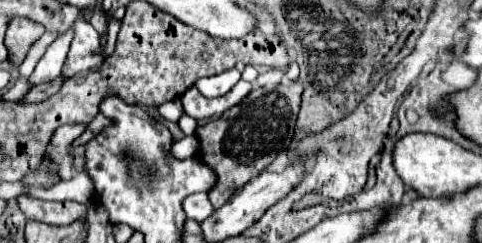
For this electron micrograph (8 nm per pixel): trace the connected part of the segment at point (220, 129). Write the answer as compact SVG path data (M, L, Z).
M276 87L268 93L264 89L254 89L240 105L228 109L220 119L196 129L196 137L200 139L200 159L218 175L218 181L210 191L210 201L216 209L222 207L236 189L260 175L276 159L280 149L288 147L300 111L300 97L302 87L300 93L290 87Z

